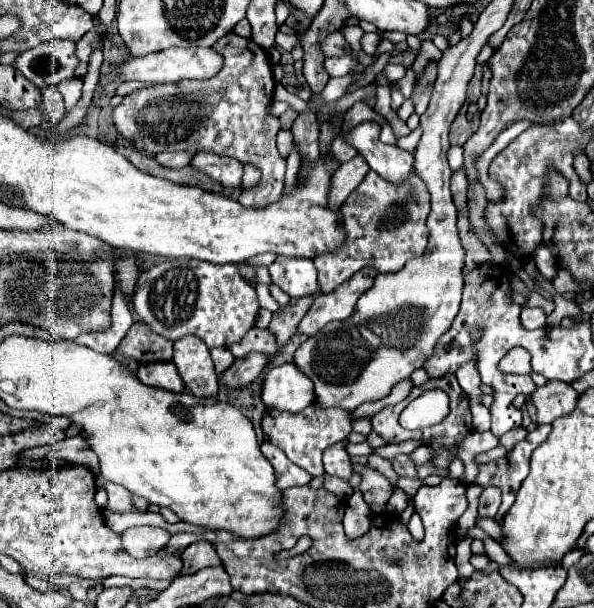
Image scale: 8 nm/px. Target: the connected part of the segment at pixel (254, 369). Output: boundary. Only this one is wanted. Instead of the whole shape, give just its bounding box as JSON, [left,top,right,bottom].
[219,353,269,389]

